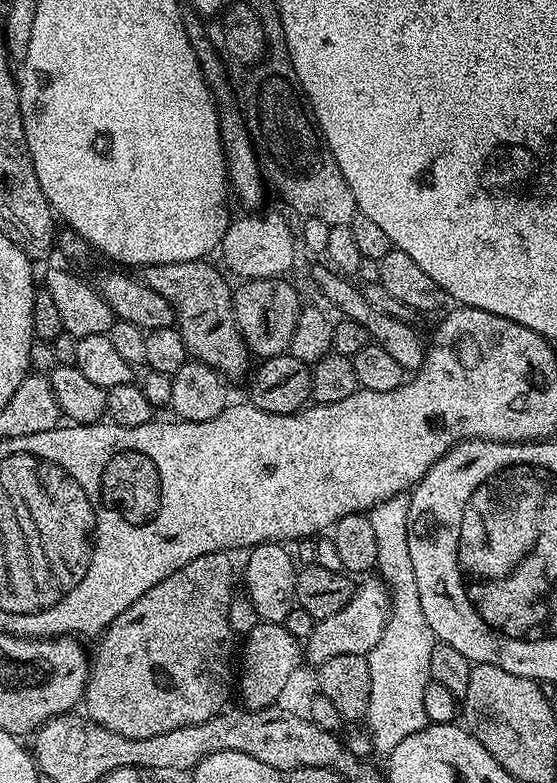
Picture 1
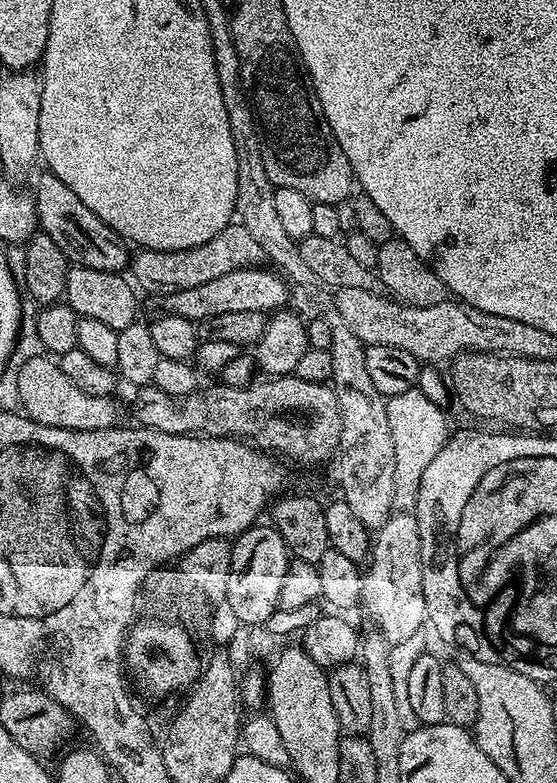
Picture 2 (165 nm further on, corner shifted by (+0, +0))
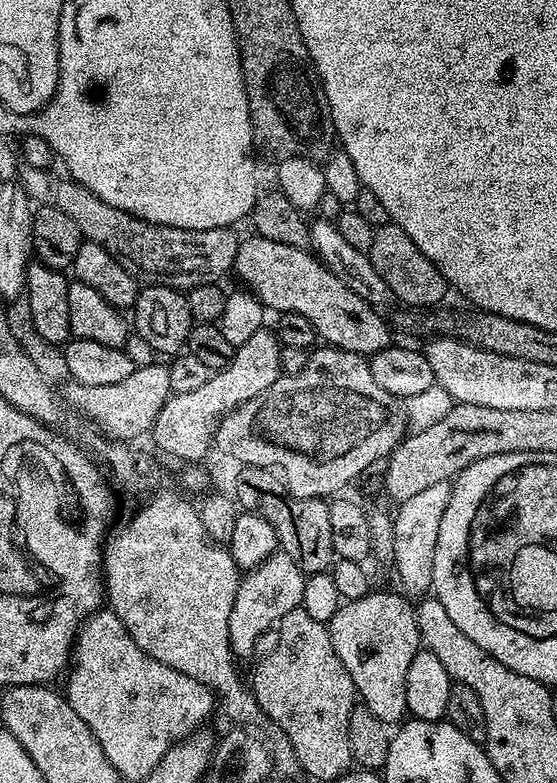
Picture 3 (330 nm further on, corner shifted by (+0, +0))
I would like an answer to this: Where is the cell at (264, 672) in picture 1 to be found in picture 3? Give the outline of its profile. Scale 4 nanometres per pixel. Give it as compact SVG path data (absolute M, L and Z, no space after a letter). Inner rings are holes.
M375 592L341 603L326 627L334 652L350 674L361 703L390 726L407 713L405 676L422 641L413 603L398 592Z

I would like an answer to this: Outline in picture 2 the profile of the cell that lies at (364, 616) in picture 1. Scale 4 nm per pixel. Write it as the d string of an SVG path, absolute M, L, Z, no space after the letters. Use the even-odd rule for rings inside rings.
M393 513L385 524L377 529L370 549L369 568L364 572L362 609L390 644L404 642L419 635L427 621L425 591L422 590L421 539L413 513Z

